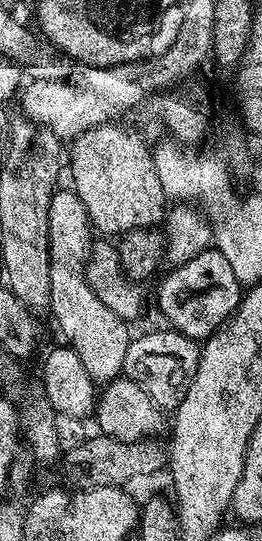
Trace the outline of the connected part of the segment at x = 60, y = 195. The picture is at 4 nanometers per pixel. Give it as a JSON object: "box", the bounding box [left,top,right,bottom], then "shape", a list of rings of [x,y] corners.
{"box":[48,189,132,385],"shape":[[[73,189],[55,190],[50,197],[48,209],[48,241],[50,242],[50,305],[49,314],[54,314],[58,327],[62,330],[65,342],[76,353],[80,353],[80,361],[84,369],[88,369],[88,377],[92,377],[95,384],[105,385],[113,379],[119,378],[124,372],[124,359],[128,357],[128,345],[132,342],[132,334],[127,320],[116,317],[104,301],[100,301],[92,285],[86,280],[86,261],[92,250],[92,224],[88,217],[88,209],[84,209],[84,201]]]}

